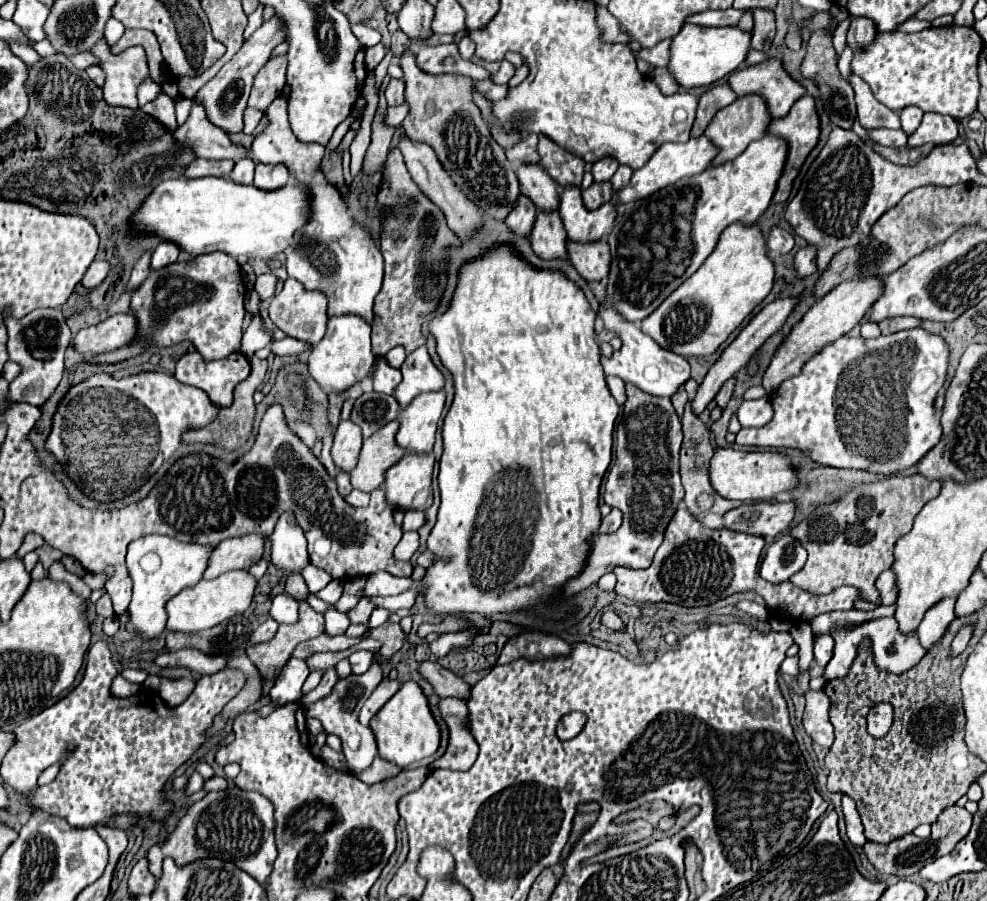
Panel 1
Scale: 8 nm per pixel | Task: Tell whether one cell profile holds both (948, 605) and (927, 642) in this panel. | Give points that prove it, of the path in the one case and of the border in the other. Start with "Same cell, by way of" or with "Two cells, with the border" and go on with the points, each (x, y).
Same cell, by way of (931, 623)

